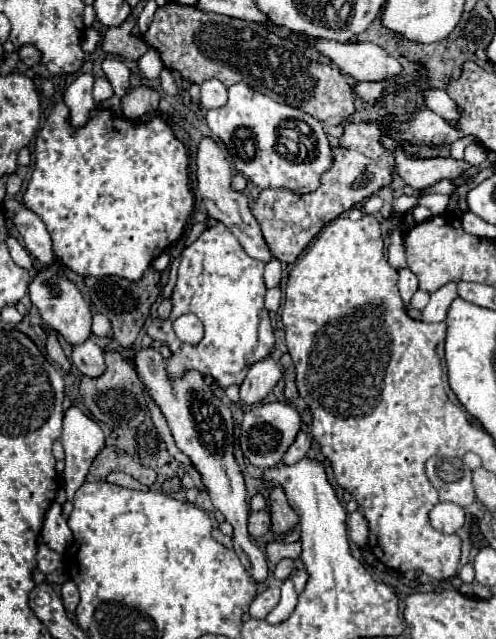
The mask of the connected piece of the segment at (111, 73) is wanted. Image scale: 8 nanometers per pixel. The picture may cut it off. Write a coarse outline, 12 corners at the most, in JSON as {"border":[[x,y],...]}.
{"border":[[109,56],[103,72],[113,86],[111,100],[99,108],[111,108],[121,116],[121,98],[129,90],[129,70]]}

